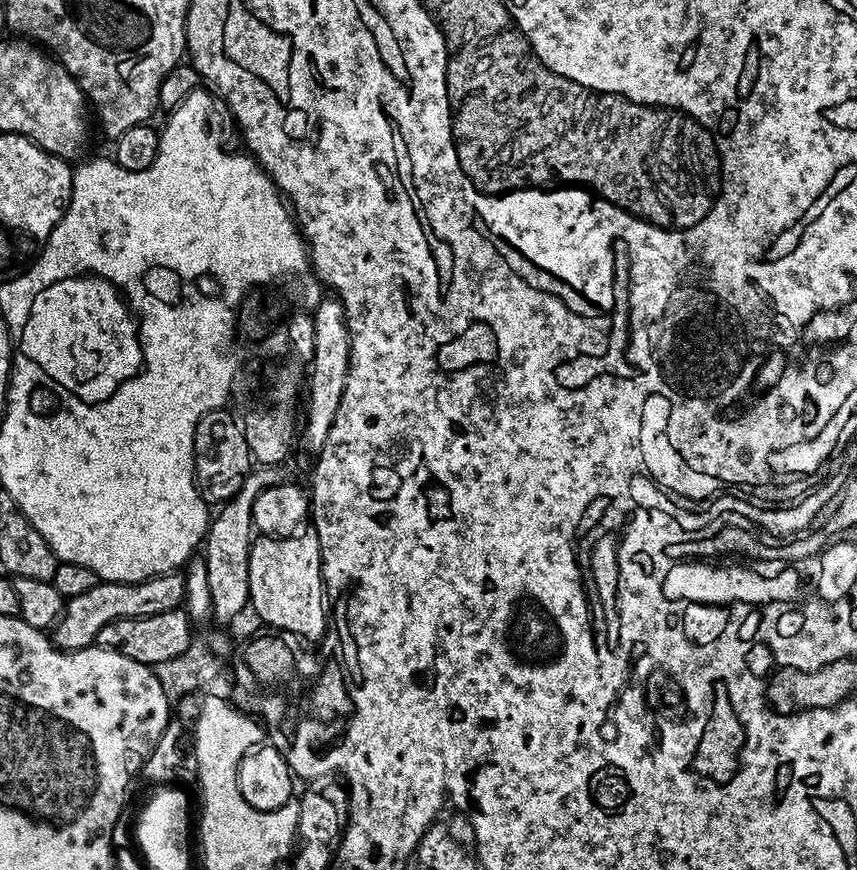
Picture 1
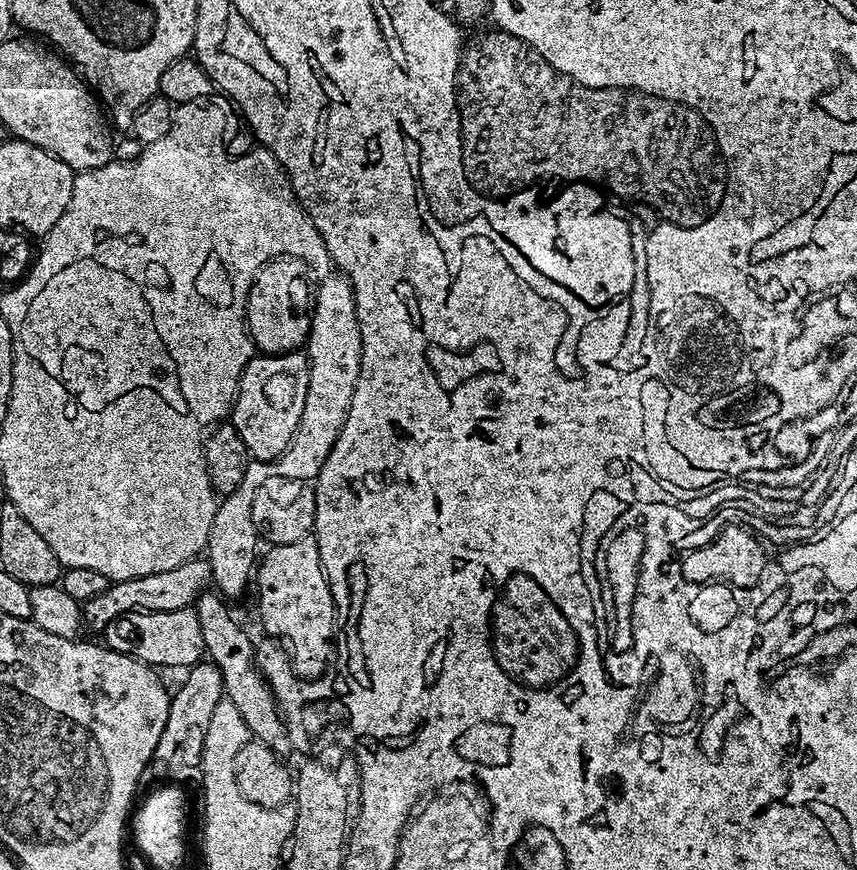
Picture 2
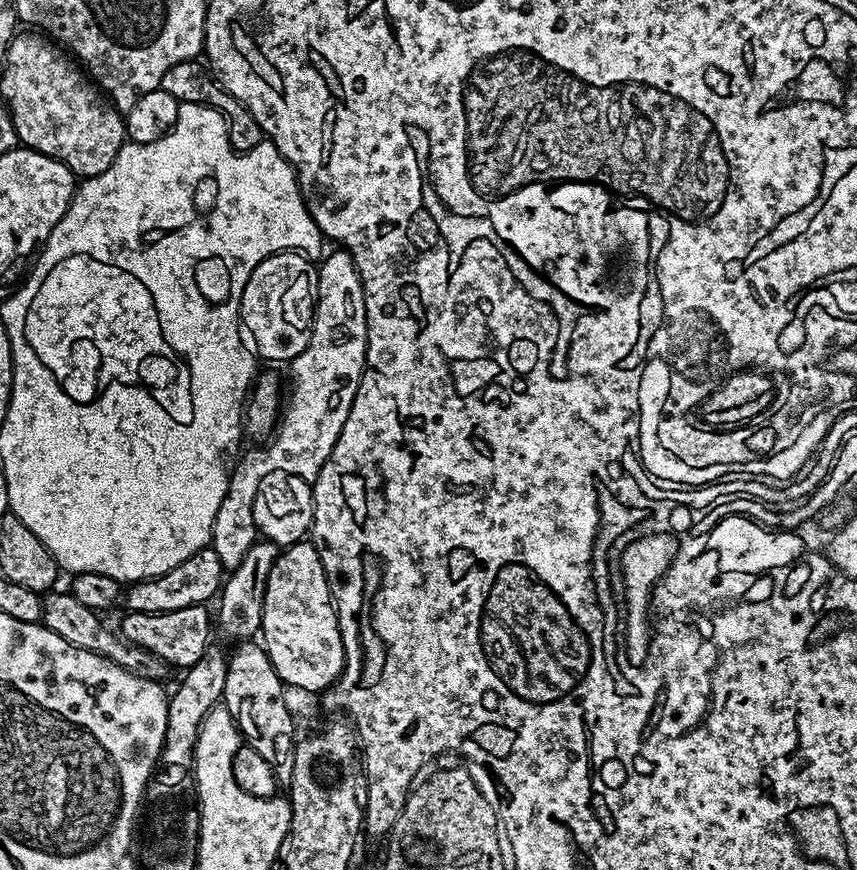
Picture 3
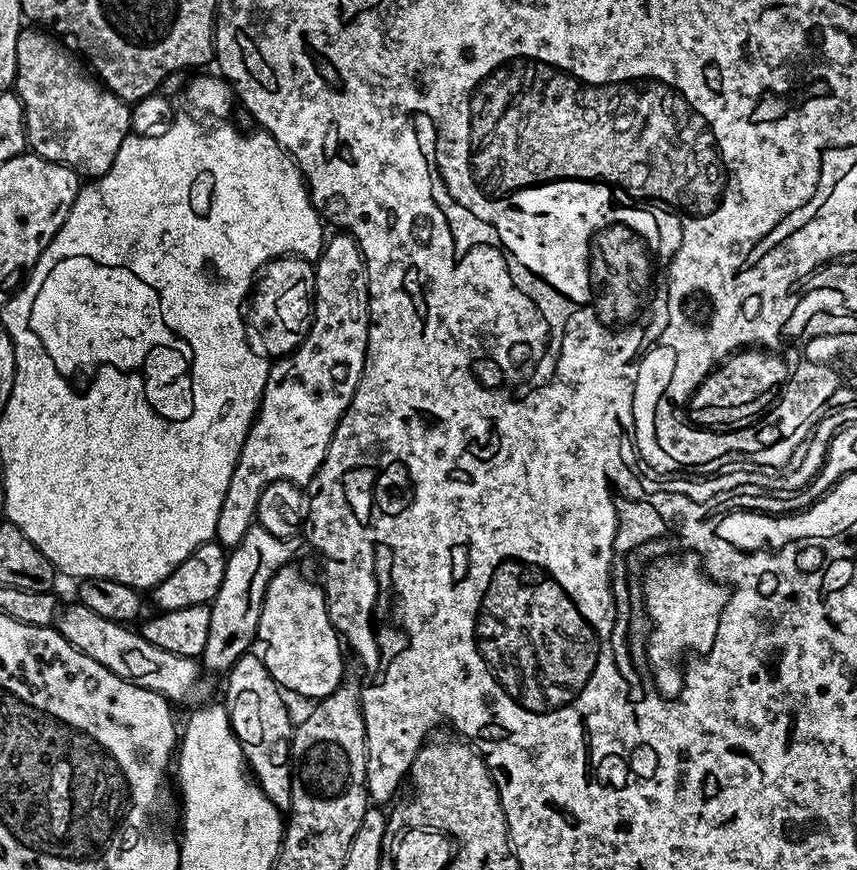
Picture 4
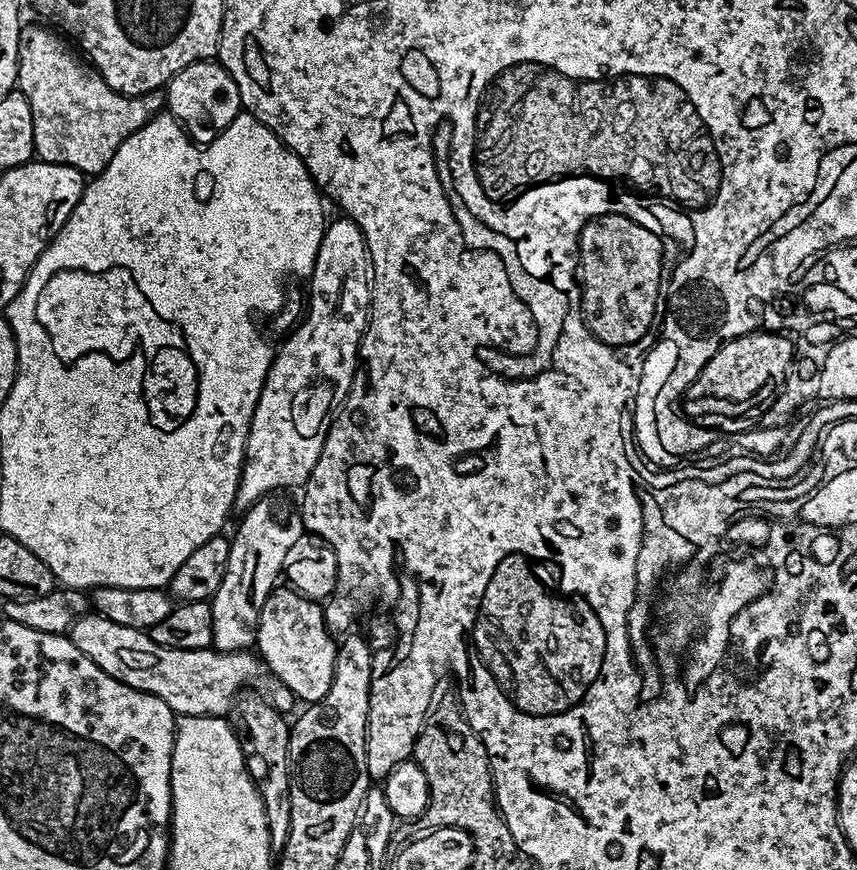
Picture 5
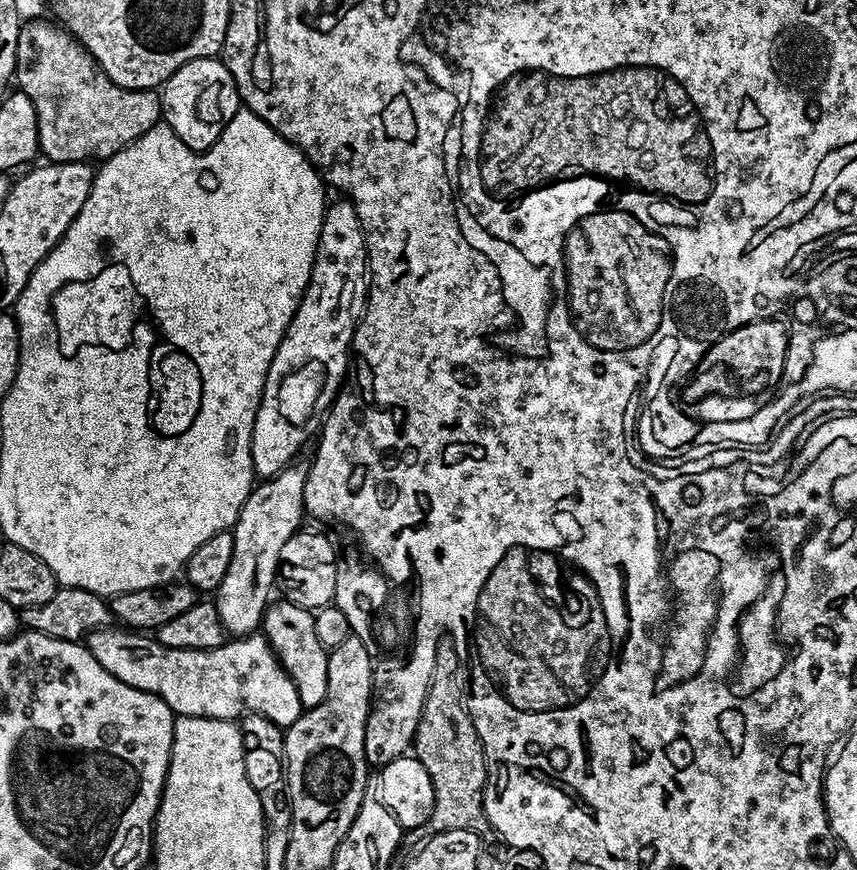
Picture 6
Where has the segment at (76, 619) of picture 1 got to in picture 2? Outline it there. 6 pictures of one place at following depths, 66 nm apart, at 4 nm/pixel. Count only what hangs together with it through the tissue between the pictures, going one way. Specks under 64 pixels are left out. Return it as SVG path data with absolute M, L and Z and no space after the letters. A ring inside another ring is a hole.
M193 558L174 566L174 570L162 570L158 574L146 574L129 580L117 580L109 583L102 594L83 601L85 625L90 629L102 630L114 618L128 612L165 612L182 610L195 605L198 597L209 587L212 568L207 559Z

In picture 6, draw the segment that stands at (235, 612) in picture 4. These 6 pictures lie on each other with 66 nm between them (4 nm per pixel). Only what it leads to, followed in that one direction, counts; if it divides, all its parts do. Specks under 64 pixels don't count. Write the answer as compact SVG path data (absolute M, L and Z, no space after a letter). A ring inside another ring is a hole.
M300 463L287 464L278 474L261 479L246 498L236 519L236 527L231 529L234 554L226 578L222 578L222 586L214 594L218 618L222 618L222 626L229 637L251 636L261 627L285 548L301 527L300 516L305 515L304 483L308 477L308 464Z

